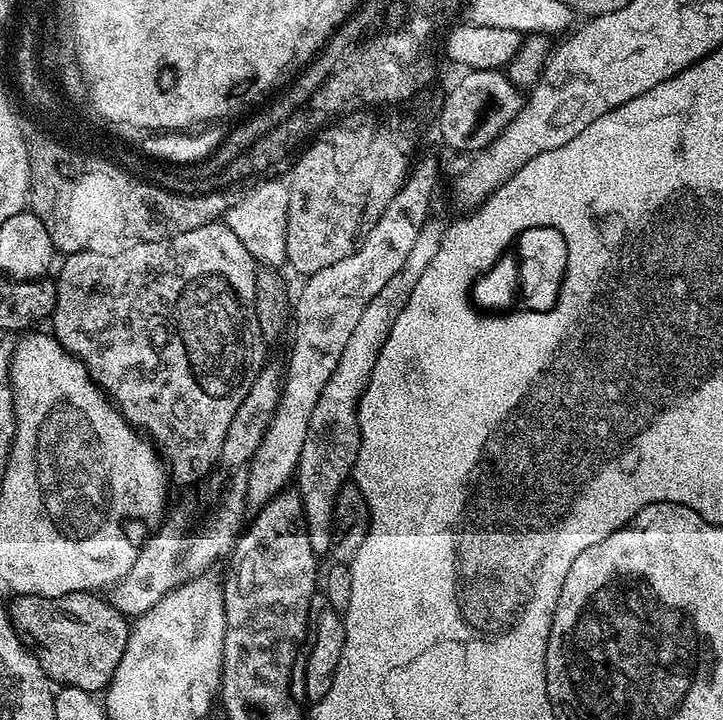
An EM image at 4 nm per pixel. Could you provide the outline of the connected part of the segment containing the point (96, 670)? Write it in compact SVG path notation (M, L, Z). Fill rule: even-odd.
M75 592L74 594L66 594L60 597L42 596L42 595L24 595L24 600L20 599L19 595L15 595L13 600L9 603L9 616L12 620L12 624L16 628L16 632L19 633L20 639L24 641L29 648L36 653L39 665L42 666L43 672L47 674L48 678L53 683L62 685L63 687L78 688L91 692L93 694L99 693L98 690L103 691L109 681L112 680L114 670L117 669L118 662L121 661L122 653L126 648L126 642L129 640L129 634L131 632L129 619L120 613L116 607L111 604L105 597L100 598L97 593L91 592Z

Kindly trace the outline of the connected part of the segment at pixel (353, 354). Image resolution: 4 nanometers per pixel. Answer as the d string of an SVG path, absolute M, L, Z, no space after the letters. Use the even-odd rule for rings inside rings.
M429 218L418 231L418 238L415 239L414 246L411 247L406 257L406 262L399 267L398 272L390 278L386 286L382 286L382 290L378 291L374 298L371 298L362 312L362 316L358 318L358 324L351 331L350 338L347 339L342 349L341 358L339 358L334 372L330 374L329 381L326 382L321 397L318 398L318 404L314 406L314 412L310 416L309 430L306 431L306 442L302 446L301 457L298 458L294 484L303 504L303 516L307 524L307 533L310 536L310 546L318 556L327 555L331 551L335 498L349 479L352 466L356 462L356 455L360 449L360 427L356 421L356 410L360 406L360 397L364 395L364 391L372 381L374 366L378 362L378 354L382 350L398 314L402 314L402 310L408 305L410 294L414 290L418 278L422 278L426 266L430 266L430 262L434 262L434 254L438 254L445 235L445 221L435 220L435 218Z

